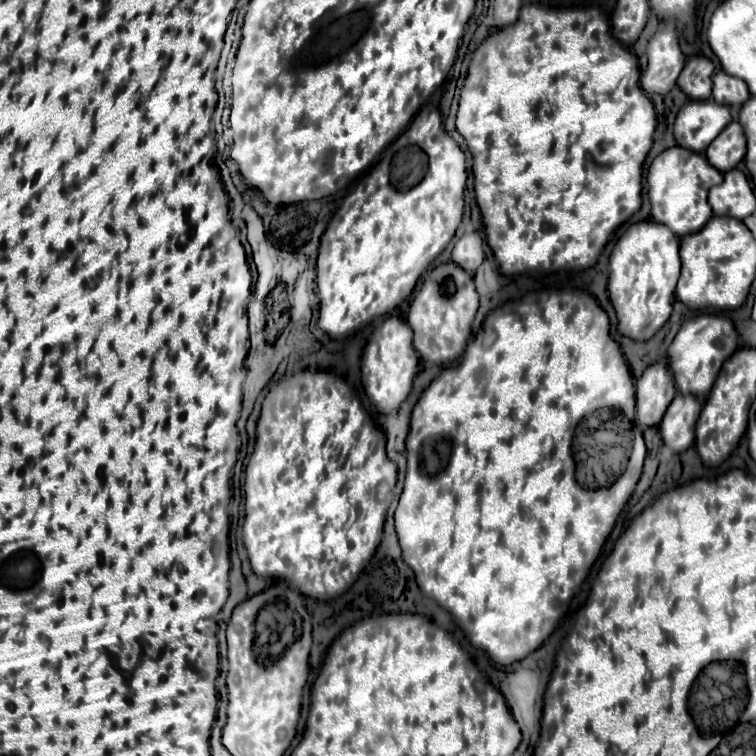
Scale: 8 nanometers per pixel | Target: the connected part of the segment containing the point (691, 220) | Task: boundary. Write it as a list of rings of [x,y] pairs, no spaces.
[[[670,147],[652,161],[646,181],[652,205],[652,219],[656,223],[672,227],[676,235],[684,237],[700,231],[712,217],[712,209],[708,205],[708,191],[714,185],[722,183],[722,173],[708,165],[708,159],[704,159],[704,155],[682,147]]]

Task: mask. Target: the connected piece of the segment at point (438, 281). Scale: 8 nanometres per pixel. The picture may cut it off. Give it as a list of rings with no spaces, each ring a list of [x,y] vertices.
[[[452,261],[428,269],[408,311],[408,325],[414,331],[414,347],[422,359],[436,365],[446,365],[462,357],[470,339],[476,311],[478,293],[474,289],[472,275],[468,275]]]

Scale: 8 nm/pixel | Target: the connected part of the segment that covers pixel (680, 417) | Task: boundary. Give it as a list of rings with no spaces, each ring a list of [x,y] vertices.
[[[676,393],[674,401],[670,403],[658,427],[664,445],[672,453],[684,453],[688,447],[694,445],[694,431],[700,411],[702,411],[702,403],[694,395]]]

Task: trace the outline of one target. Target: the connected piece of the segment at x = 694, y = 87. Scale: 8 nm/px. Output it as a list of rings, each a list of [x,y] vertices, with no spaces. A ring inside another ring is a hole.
[[[692,57],[678,77],[678,87],[690,99],[710,99],[712,75],[714,75],[714,65],[710,59]]]

